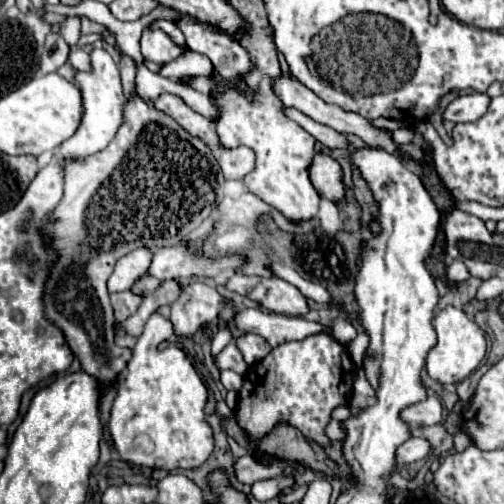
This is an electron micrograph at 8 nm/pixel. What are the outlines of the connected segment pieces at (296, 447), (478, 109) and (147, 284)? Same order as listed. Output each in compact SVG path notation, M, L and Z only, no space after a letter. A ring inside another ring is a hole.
M278 424L278 428L274 428L274 432L270 432L260 444L254 444L254 448L284 462L298 462L314 472L322 472L324 476L340 476L340 466L326 456L324 448L288 424Z
M480 92L462 94L452 104L448 104L448 108L444 110L444 120L456 122L456 124L458 122L476 122L486 114L488 104L490 104L488 94L480 94Z
M146 276L146 278L140 278L140 280L138 280L138 282L132 286L132 292L138 292L140 296L146 296L146 294L154 292L158 286L160 286L160 282L158 282L156 278Z

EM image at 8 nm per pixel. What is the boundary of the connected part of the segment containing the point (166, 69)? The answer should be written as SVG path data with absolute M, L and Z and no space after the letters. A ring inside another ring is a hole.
M186 52L184 56L180 56L178 60L164 64L160 68L160 74L164 78L178 78L178 76L198 76L202 72L212 72L212 62L198 54L198 52Z

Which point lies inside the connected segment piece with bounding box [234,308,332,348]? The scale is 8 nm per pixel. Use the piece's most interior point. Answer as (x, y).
(276, 329)

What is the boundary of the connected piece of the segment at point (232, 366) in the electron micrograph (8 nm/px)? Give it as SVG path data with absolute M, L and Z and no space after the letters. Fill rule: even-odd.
M230 342L220 354L214 356L214 364L218 370L234 370L240 376L244 376L248 372L248 364L244 362L244 358L234 342Z

